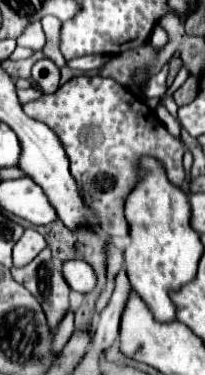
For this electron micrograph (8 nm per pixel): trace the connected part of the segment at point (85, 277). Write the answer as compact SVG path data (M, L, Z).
M69 260L63 264L63 276L67 280L67 284L71 286L71 290L87 294L97 286L97 276L95 270L81 260Z

